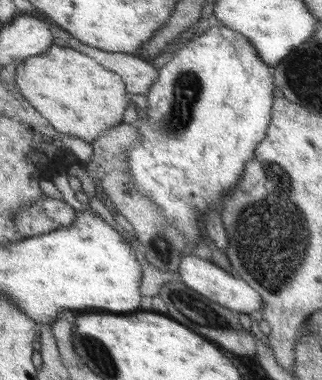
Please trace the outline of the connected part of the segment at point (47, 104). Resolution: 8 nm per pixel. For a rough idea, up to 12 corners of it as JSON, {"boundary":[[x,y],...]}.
{"boundary":[[74,48],[27,58],[16,81],[62,134],[124,123],[125,79]]}

